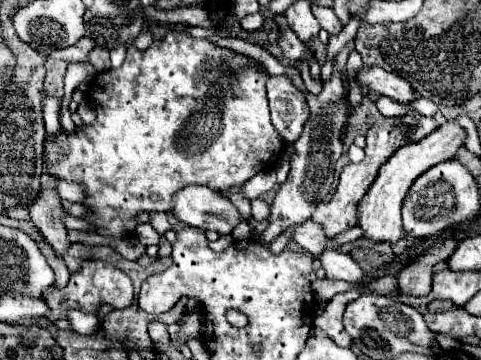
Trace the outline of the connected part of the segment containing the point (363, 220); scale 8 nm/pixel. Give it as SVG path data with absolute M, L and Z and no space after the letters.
M449 120L443 126L439 126L435 132L431 132L427 138L401 146L389 160L379 168L379 176L365 194L365 198L359 204L359 226L363 228L363 236L377 240L377 242L397 242L401 240L403 234L403 224L401 224L401 204L403 198L409 190L409 186L421 176L425 170L433 168L439 162L451 160L459 146L465 142L465 130L455 122Z

